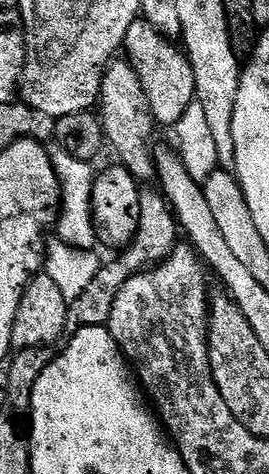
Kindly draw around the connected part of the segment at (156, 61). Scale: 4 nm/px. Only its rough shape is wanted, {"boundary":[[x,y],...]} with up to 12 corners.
{"boundary":[[140,17],[124,55],[155,124],[174,128],[196,102],[185,50]]}

